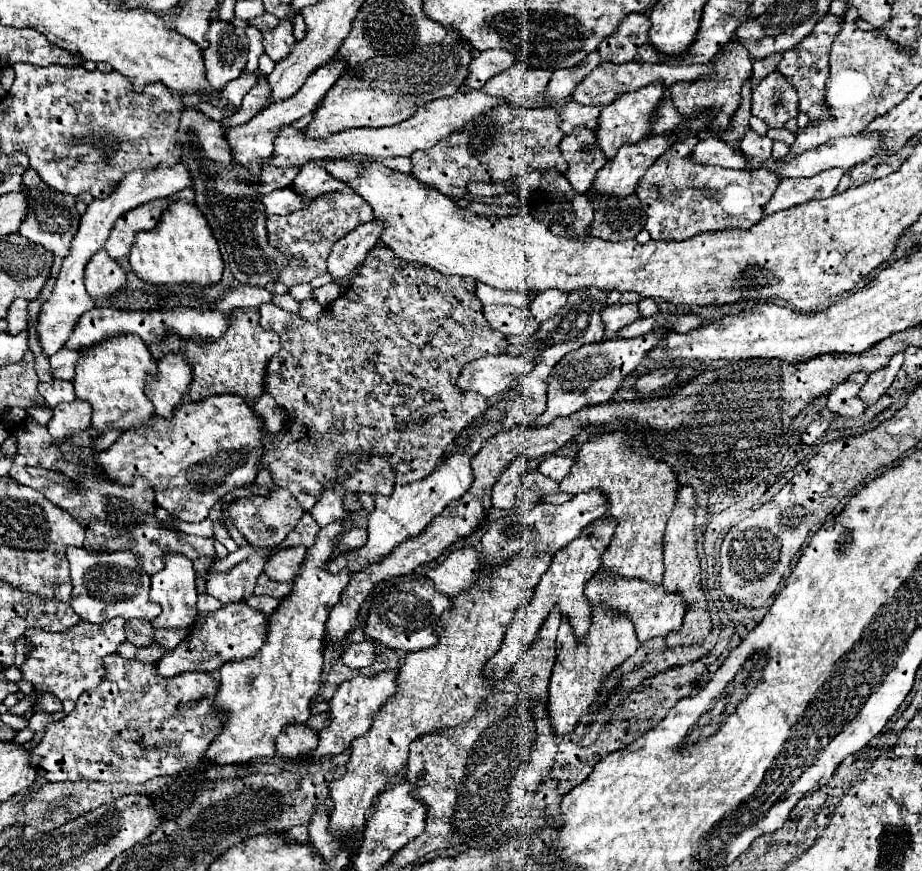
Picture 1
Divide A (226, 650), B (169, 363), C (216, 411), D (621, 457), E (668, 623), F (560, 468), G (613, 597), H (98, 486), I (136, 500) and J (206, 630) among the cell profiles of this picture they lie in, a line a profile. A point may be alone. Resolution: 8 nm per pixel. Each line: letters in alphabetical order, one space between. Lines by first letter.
A J
B
C
D
E G
F
H I

